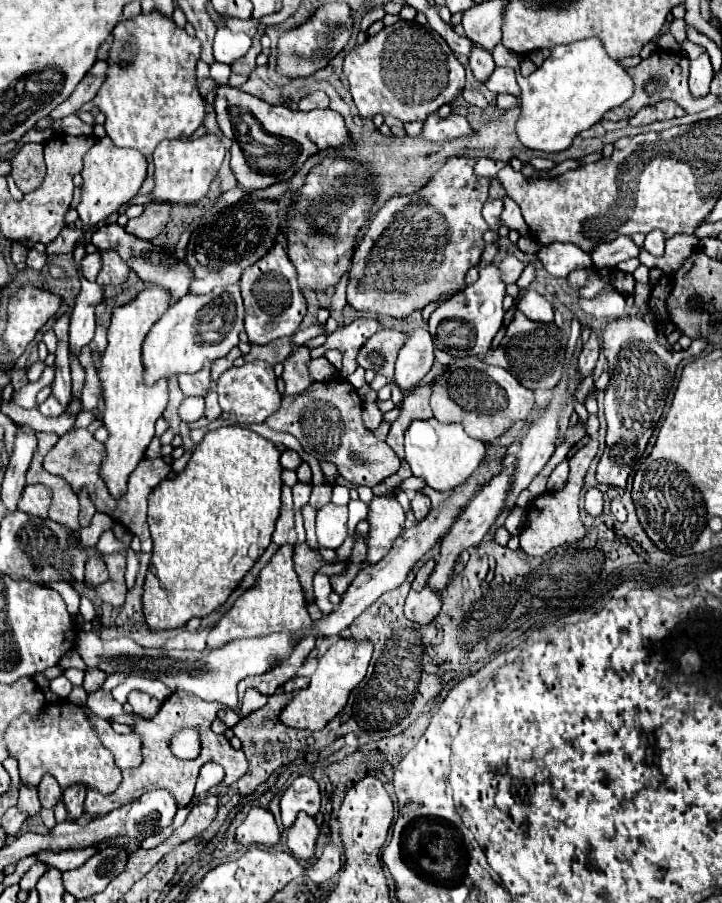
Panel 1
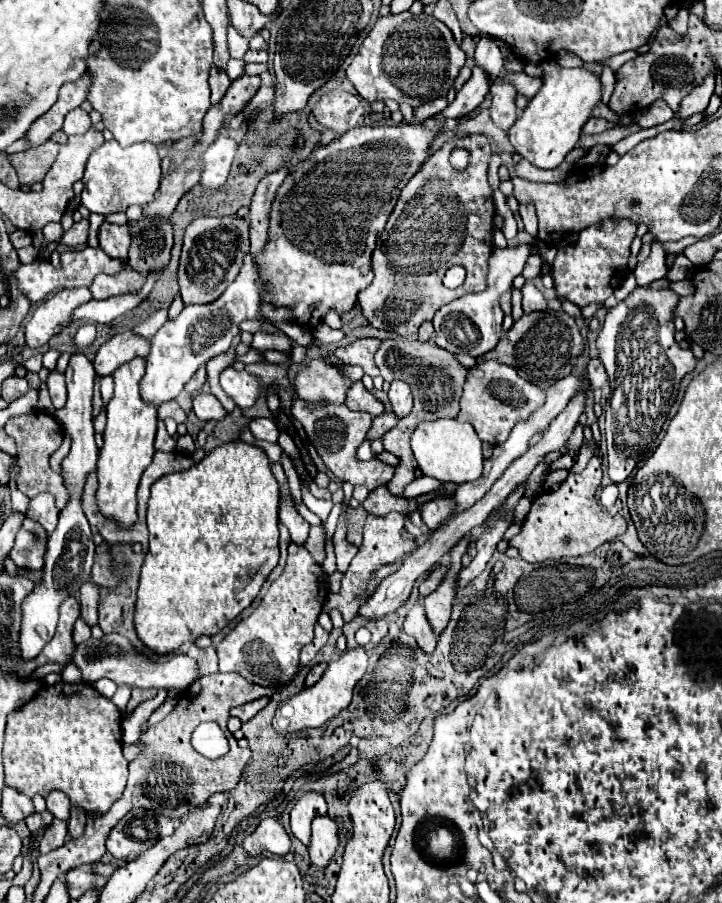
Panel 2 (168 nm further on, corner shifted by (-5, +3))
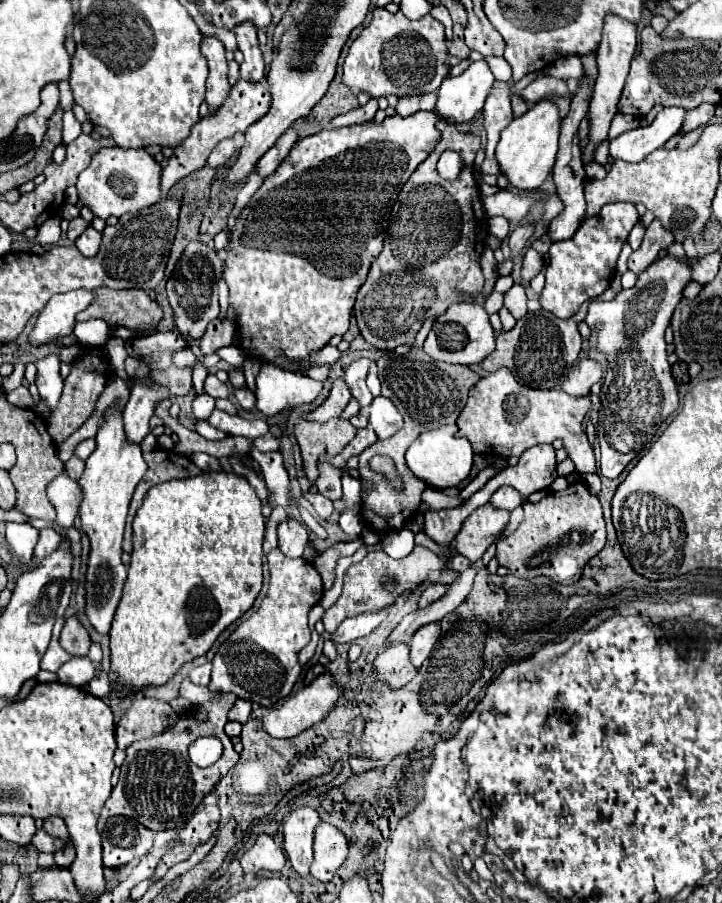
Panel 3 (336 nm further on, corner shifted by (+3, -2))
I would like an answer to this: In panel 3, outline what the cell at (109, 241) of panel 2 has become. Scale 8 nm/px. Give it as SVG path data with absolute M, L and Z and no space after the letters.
M88 225L88 229L78 237L78 241L74 245L78 247L78 251L84 257L94 257L94 253L100 247L100 239L102 239L102 233L98 233L92 225Z

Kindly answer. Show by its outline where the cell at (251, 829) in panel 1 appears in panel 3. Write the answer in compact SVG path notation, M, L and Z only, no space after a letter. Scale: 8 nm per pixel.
M260 835L256 845L244 853L244 857L240 859L244 873L250 875L262 875L264 871L282 871L284 863L286 863L286 855L284 851L278 847L278 843L274 841L274 837L270 835Z

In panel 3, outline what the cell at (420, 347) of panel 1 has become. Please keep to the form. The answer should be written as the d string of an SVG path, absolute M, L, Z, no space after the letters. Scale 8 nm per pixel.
M374 397L372 405L368 407L368 417L374 433L378 439L388 439L402 429L402 415L396 405L386 397Z

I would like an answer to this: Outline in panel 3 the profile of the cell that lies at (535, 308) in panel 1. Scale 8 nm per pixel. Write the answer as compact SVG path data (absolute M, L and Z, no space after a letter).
M514 283L508 293L504 293L504 307L514 315L514 319L520 319L528 313L526 309L526 293L520 283Z

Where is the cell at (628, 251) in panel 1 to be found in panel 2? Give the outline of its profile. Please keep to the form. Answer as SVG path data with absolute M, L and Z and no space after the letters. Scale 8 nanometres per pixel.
M620 220L616 224L604 222L602 226L590 226L578 234L574 244L560 242L558 256L552 266L554 286L558 296L568 298L580 308L586 304L604 302L614 294L623 279L622 274L628 270L630 244L636 236L636 226L630 220Z

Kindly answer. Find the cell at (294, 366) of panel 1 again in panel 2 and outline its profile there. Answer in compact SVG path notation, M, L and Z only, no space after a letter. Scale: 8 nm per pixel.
M314 358L296 374L296 396L306 402L326 400L340 404L346 398L348 384L362 376L364 370L359 366L346 366L344 372L340 372L336 364L322 364L322 360Z

